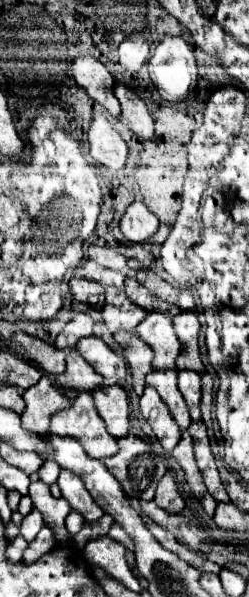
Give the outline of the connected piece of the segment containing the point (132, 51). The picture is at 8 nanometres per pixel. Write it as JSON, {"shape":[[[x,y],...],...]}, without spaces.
{"shape":[[[131,35],[119,45],[119,65],[123,65],[127,71],[137,73],[141,65],[149,57],[149,45],[143,35]]]}

